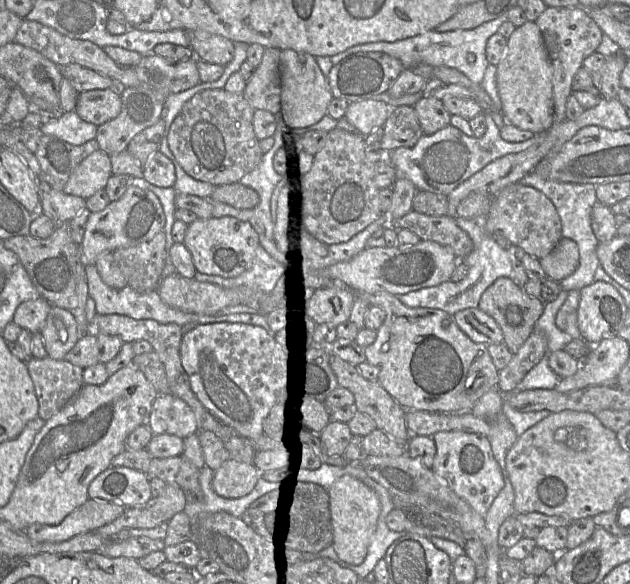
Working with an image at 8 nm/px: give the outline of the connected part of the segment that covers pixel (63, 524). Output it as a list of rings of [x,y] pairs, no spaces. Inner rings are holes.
[[[89,499],[68,514],[59,524],[32,524],[25,532],[36,542],[63,542],[77,535],[96,531],[120,517],[126,507],[120,503]]]

